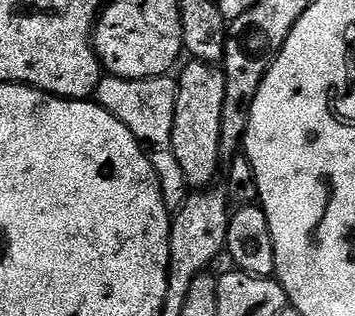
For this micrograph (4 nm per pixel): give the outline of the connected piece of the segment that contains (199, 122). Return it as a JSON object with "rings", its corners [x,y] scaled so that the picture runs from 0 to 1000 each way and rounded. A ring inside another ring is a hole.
{"rings":[[[538,190],[535,206],[515,203],[510,209],[513,234],[499,234],[496,253],[501,263],[501,297],[496,301],[496,377],[490,380],[490,399],[485,402],[485,465],[490,468],[490,487],[496,491],[496,516],[507,516],[507,541],[518,541],[524,557],[524,582],[535,592],[592,592],[606,582],[603,570],[617,570],[620,535],[614,547],[614,519],[631,509],[625,494],[625,443],[620,440],[620,364],[631,351],[631,288],[637,285],[637,225],[625,215],[623,203],[594,199],[586,193],[552,193]]]}

